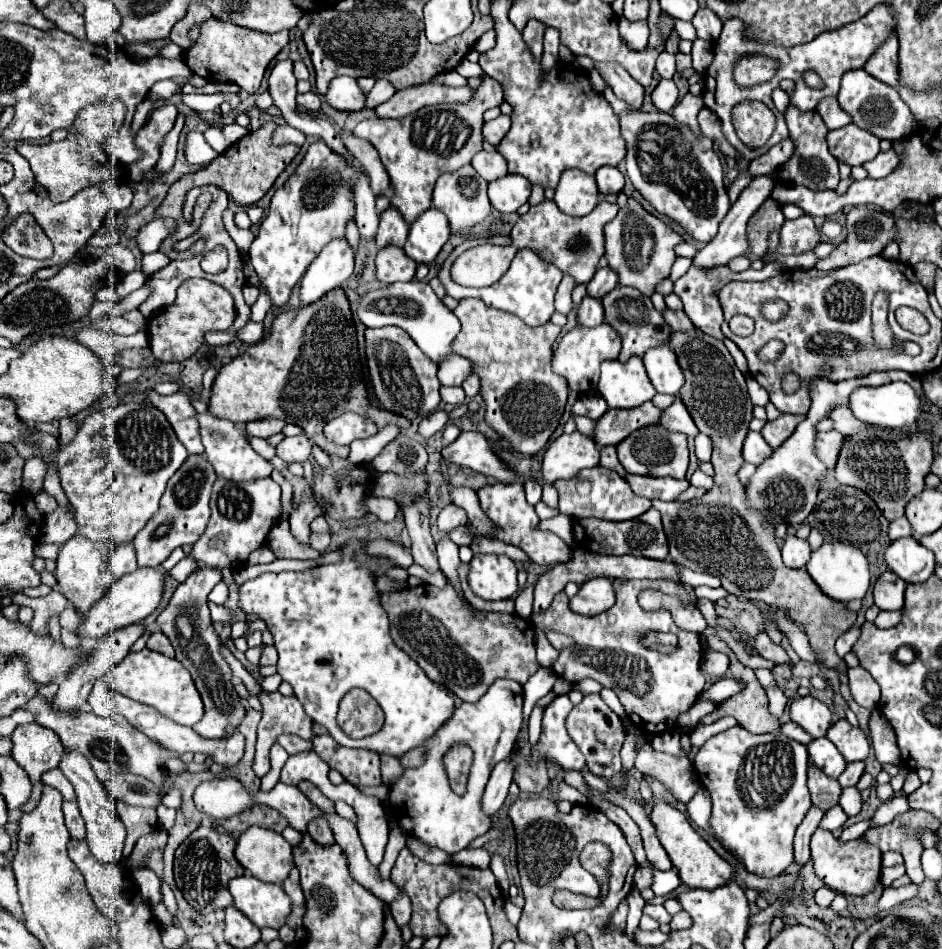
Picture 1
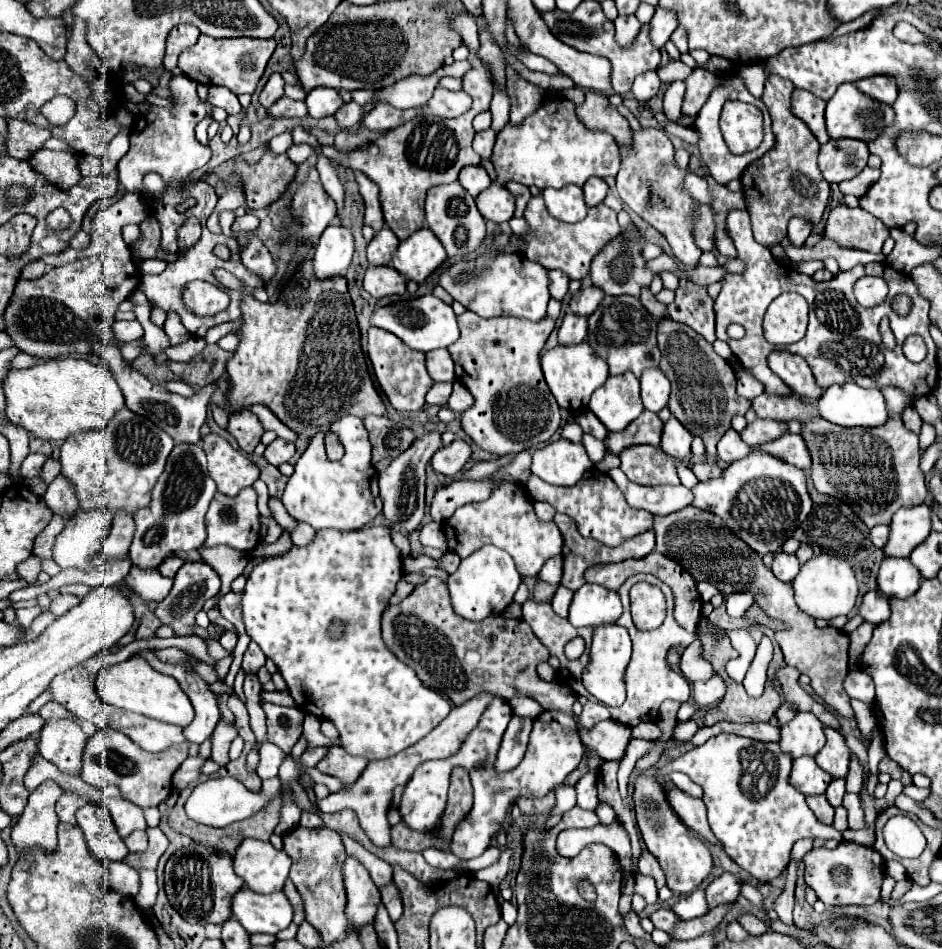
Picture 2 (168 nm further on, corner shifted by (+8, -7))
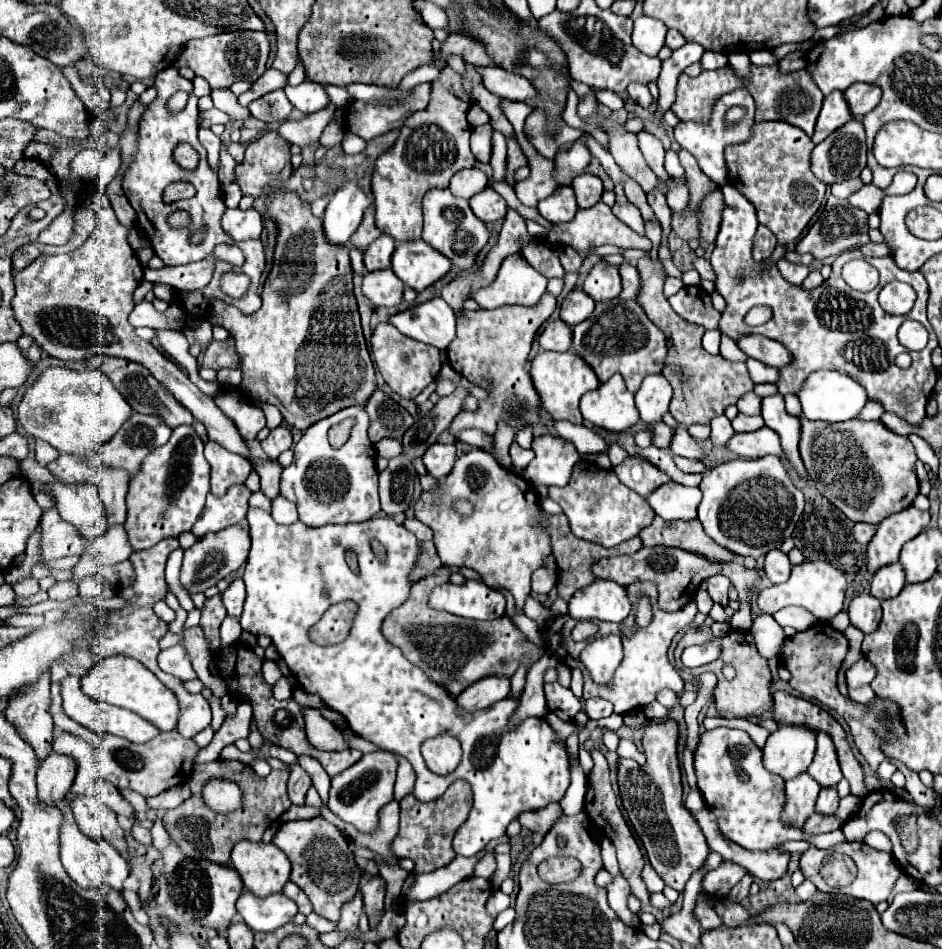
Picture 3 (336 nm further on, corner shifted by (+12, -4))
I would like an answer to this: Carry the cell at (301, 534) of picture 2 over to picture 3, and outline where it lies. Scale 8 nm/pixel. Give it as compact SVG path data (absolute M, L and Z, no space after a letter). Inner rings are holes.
M278 496L274 502L272 502L272 518L278 522L278 524L294 524L298 522L298 512L296 512L296 506L288 500L284 500L282 496Z

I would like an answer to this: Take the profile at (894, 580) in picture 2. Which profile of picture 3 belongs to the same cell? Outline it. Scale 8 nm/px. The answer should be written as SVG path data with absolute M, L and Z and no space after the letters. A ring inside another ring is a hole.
M900 562L888 564L880 568L880 572L872 578L872 596L878 600L888 600L900 594L900 590L906 586L906 574Z

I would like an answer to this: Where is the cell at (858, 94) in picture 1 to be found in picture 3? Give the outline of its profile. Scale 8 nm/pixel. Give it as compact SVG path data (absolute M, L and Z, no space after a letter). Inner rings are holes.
M834 90L832 94L828 94L824 98L824 104L822 104L818 122L816 122L816 132L812 136L814 144L818 144L824 138L828 138L834 130L838 130L840 126L848 124L850 120L854 120L854 116L852 116L850 106L848 106L848 102L844 98L844 92Z

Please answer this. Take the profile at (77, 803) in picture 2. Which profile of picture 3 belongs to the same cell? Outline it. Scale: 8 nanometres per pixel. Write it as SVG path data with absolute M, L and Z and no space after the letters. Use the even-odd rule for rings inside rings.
M62 732L54 744L52 744L54 752L58 754L64 754L64 756L70 756L76 760L76 778L74 778L74 784L70 786L68 794L66 794L66 802L70 804L72 798L78 798L82 794L86 794L88 786L96 782L98 778L98 772L96 772L96 748L78 738L78 736L72 736L72 734L66 734Z

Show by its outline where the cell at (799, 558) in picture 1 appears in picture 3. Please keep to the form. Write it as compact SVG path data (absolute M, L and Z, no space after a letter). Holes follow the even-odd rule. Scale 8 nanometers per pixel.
M772 550L766 554L766 560L764 560L764 574L770 578L772 584L782 584L790 578L790 570L792 570L792 564L788 560L788 556L780 550Z

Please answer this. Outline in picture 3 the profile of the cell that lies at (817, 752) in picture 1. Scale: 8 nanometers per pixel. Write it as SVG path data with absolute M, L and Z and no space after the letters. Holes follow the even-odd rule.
M802 772L796 778L786 782L786 808L784 808L784 820L792 822L796 826L802 826L804 820L814 812L814 804L816 804L816 796L820 792L820 784L808 774Z

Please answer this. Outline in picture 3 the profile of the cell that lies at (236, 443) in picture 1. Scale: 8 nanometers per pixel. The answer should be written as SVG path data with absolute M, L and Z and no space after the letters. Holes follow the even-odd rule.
M206 442L204 456L212 466L212 494L224 496L230 486L244 484L248 474L252 472L252 464L248 458L240 454L232 454L216 442Z

